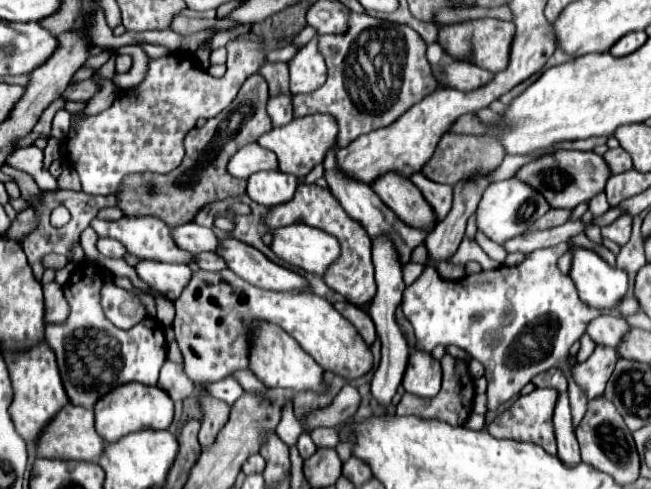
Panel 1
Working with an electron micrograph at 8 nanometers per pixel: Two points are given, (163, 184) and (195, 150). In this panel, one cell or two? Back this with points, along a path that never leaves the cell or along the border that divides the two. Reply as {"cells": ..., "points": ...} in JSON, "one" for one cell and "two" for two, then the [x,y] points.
{"cells":"one","points":[[172,177]]}

